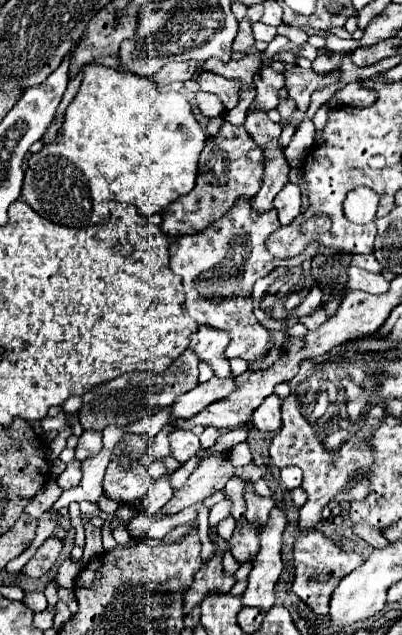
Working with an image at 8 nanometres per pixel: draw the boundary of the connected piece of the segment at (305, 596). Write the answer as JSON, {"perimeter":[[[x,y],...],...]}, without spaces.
{"perimeter":[[[316,529],[302,531],[294,545],[296,575],[294,575],[292,591],[298,595],[298,599],[302,603],[306,603],[312,609],[312,613],[316,613],[318,617],[328,617],[328,605],[330,605],[330,597],[332,597],[334,589],[350,571],[354,571],[362,563],[364,563],[364,557],[360,553],[342,551],[330,539],[326,539],[320,531],[316,531]]]}

